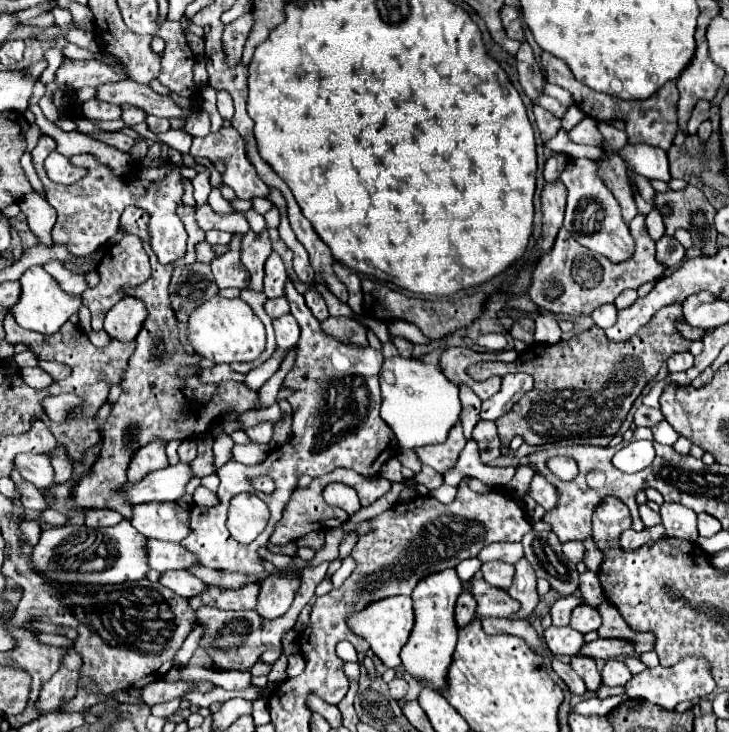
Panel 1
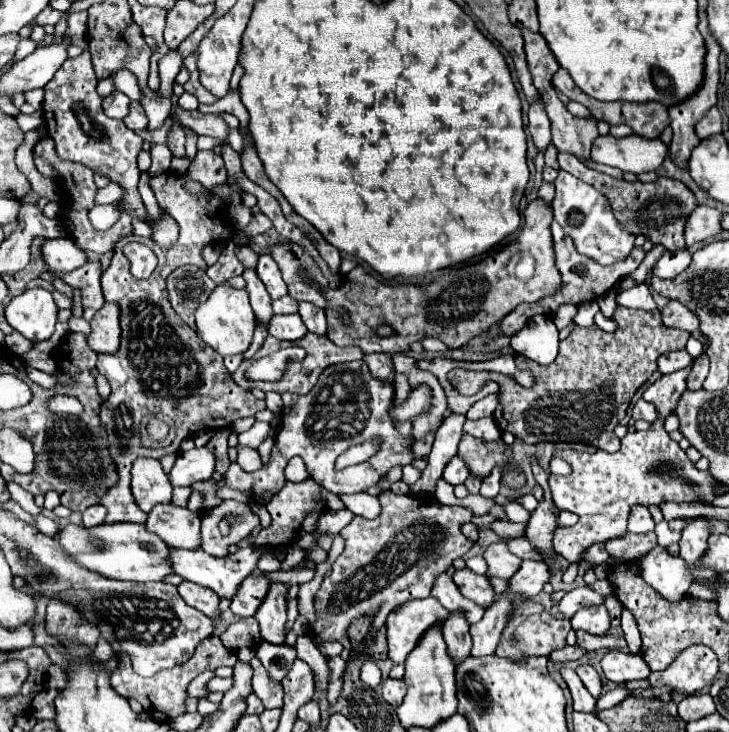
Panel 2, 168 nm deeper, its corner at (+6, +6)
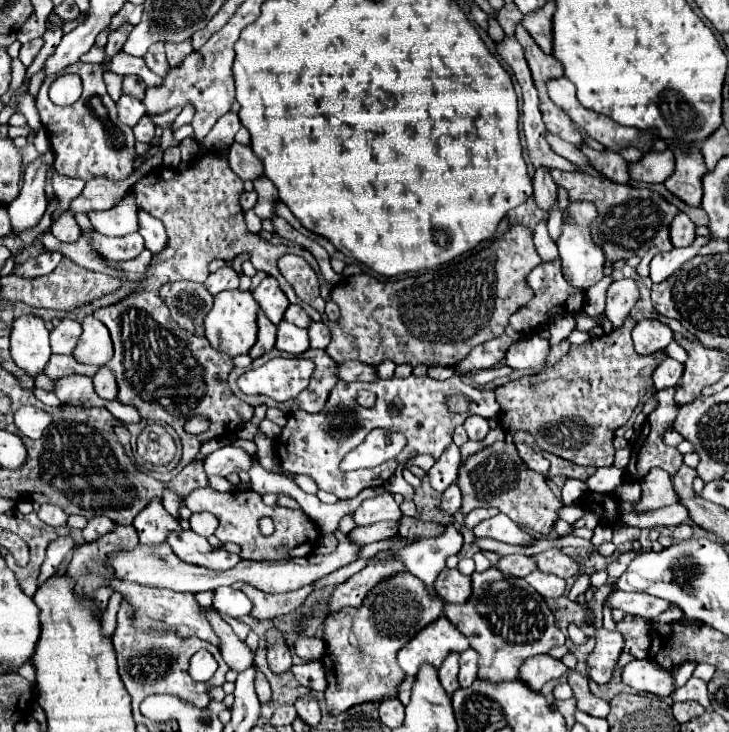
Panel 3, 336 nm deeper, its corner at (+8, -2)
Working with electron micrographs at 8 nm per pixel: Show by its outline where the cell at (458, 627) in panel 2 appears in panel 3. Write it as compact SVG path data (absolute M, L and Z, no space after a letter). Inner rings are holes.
M451 653L439 669L439 681L445 693L451 697L457 691L457 673L459 673L459 653Z

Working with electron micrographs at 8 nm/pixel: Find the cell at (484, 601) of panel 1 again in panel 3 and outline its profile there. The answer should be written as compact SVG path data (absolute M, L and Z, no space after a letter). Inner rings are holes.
M445 567L437 577L435 591L447 603L463 603L471 593L471 579L465 577L459 569Z

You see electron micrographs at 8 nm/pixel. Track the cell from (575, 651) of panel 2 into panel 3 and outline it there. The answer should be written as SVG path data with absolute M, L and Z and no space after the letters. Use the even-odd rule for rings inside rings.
M537 655L537 657L529 657L521 669L517 679L523 681L525 685L529 685L529 689L533 691L541 691L541 687L551 681L551 679L559 679L563 675L567 675L567 667L559 661L553 659L549 655Z

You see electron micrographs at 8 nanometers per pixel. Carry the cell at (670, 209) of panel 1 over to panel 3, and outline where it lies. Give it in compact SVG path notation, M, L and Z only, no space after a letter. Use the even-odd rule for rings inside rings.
M551 171L553 181L567 189L569 201L593 201L597 207L597 219L589 225L593 241L605 249L607 263L629 259L631 255L639 255L641 263L637 265L637 275L649 275L651 259L661 251L671 251L673 245L669 241L669 223L677 215L677 207L669 205L659 193L651 189L635 189L629 185L619 185L603 177L591 177L587 173L573 173L573 171Z

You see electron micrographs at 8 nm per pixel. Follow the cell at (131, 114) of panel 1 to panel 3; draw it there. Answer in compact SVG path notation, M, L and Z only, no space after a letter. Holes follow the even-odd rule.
M147 115L133 127L133 131L135 131L135 139L141 143L151 143L155 139L155 125Z

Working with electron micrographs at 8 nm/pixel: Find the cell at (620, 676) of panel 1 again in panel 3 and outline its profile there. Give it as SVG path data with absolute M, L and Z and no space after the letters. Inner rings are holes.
M649 657L643 661L635 659L629 665L625 665L623 683L633 687L635 691L653 693L657 697L671 697L673 691L677 689L673 673L667 669L657 669L657 665L649 661Z

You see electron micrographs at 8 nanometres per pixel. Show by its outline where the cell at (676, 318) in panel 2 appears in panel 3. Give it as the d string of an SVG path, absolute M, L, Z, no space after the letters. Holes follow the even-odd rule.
M643 319L635 323L631 337L635 351L641 355L649 355L663 351L673 341L673 331L657 319Z

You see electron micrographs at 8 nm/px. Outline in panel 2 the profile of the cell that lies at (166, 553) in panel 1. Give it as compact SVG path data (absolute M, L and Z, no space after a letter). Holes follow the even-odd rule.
M241 547L237 553L231 553L227 557L211 557L203 551L189 551L189 549L171 549L171 569L175 569L177 575L181 575L187 581L195 581L197 585L213 589L219 597L233 597L241 581L257 567L259 557L265 551L259 547Z

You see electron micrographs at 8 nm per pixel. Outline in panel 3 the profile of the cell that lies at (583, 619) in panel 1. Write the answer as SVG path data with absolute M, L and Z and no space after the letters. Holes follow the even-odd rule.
M597 629L597 643L595 649L587 657L587 675L599 683L605 685L613 677L613 669L619 661L619 655L623 653L623 635L619 631L607 631Z

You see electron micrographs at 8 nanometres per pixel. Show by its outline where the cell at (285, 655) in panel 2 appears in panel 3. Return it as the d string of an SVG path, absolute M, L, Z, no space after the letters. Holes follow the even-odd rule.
M309 661L305 665L293 665L291 671L295 673L297 681L313 691L323 691L327 681L325 681L325 671L321 661Z

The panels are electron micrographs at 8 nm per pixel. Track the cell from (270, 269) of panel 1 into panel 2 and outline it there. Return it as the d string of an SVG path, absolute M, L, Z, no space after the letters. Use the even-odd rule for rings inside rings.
M259 255L257 275L265 283L271 299L279 299L279 297L283 297L287 293L287 285L283 285L279 267L275 265L275 261L269 255Z

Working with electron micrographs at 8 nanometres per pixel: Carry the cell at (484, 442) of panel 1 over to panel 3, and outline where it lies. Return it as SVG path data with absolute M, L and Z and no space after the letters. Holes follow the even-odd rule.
M505 441L493 443L481 449L479 453L471 455L459 471L457 485L463 495L463 505L461 505L463 515L469 515L477 507L497 507L519 527L533 529L537 533L537 539L553 533L555 523L559 521L559 509L563 507L563 501L557 499L549 489L547 475L533 473L521 461L517 447Z

